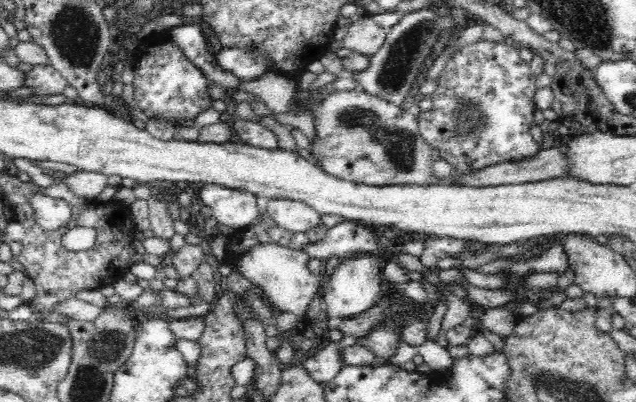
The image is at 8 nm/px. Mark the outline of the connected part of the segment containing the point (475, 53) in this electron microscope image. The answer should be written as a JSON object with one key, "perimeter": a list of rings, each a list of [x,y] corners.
{"perimeter":[[[477,40],[467,47],[456,50],[447,59],[447,70],[442,70],[439,78],[439,88],[431,94],[433,110],[419,114],[418,130],[427,147],[432,151],[437,150],[439,158],[449,163],[450,168],[455,168],[459,175],[481,172],[484,167],[503,163],[507,160],[533,159],[540,154],[540,144],[534,139],[531,132],[533,114],[537,110],[533,104],[533,95],[536,86],[536,76],[531,74],[531,66],[521,60],[518,51],[511,49],[513,57],[503,58],[501,52],[493,52],[499,46],[501,52],[507,52],[505,43]]]}

